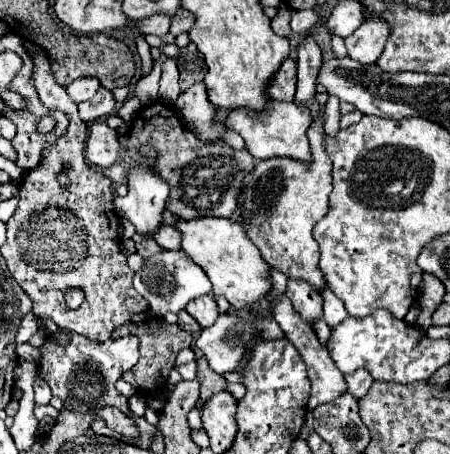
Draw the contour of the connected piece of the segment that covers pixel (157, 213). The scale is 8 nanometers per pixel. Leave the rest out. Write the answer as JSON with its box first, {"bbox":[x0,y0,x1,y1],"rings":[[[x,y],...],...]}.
{"bbox":[115,164,169,238],"rings":[[[137,164],[127,172],[129,176],[129,194],[125,198],[115,198],[115,210],[119,216],[127,218],[137,232],[153,238],[155,232],[163,226],[165,202],[169,198],[169,188],[163,180]]]}

